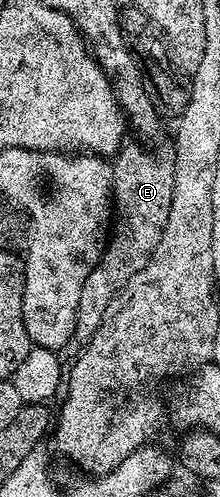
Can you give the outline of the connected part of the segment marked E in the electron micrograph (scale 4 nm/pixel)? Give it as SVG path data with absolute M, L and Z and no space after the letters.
M123 149L113 156L110 168L112 234L92 273L88 273L84 289L80 289L74 339L82 345L89 343L96 329L100 329L106 311L124 285L128 285L128 281L132 281L144 265L148 265L156 245L160 245L160 237L164 233L164 225L168 225L168 213L172 209L174 168L171 160L161 159L158 155L145 155L142 151L128 151Z

